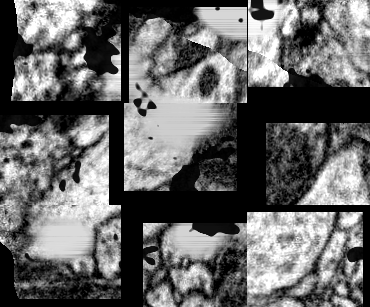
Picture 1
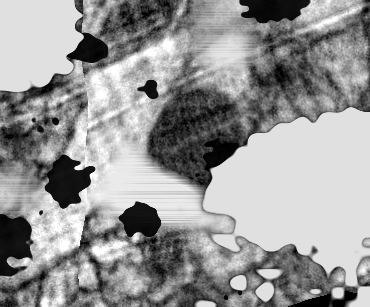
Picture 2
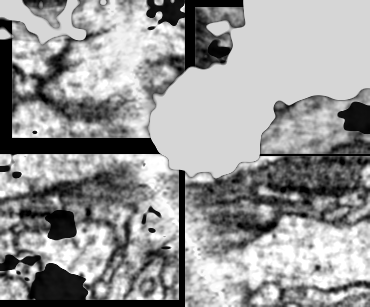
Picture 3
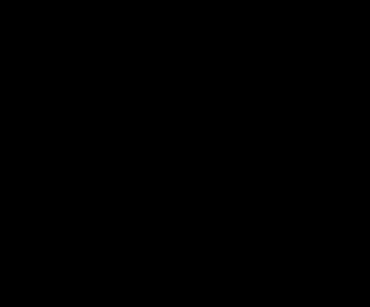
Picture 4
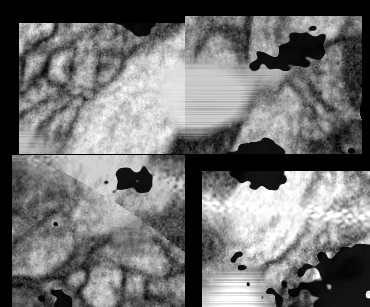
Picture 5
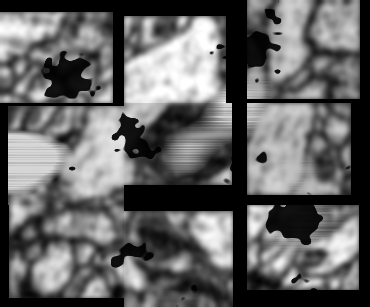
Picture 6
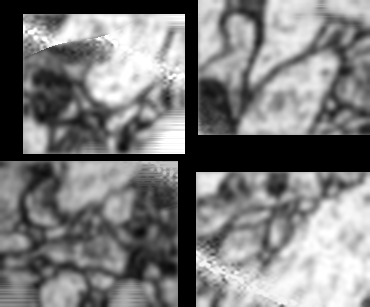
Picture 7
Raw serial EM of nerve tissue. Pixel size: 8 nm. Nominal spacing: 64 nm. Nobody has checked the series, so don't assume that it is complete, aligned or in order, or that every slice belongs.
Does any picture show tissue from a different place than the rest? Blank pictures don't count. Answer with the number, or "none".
3

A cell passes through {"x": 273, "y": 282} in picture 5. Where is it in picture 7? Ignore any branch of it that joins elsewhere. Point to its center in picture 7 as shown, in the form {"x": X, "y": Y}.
{"x": 116, "y": 122}

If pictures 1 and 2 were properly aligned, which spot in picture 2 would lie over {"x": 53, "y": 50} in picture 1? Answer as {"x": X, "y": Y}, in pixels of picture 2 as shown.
{"x": 8, "y": 98}

